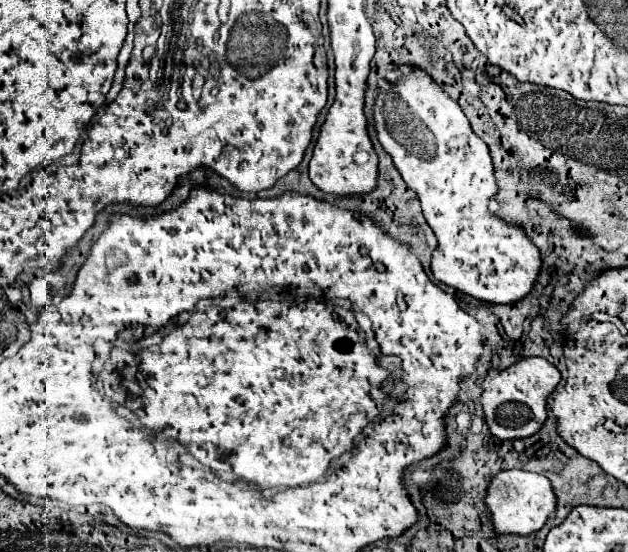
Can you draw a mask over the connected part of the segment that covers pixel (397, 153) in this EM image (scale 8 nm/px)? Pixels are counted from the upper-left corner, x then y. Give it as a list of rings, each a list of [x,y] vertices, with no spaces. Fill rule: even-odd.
[[[411,69],[407,77],[401,77],[397,83],[393,83],[391,91],[379,91],[373,115],[383,149],[391,153],[403,181],[417,193],[423,217],[437,235],[439,245],[433,251],[431,261],[433,277],[487,303],[509,305],[527,297],[541,271],[541,253],[525,235],[525,229],[521,225],[507,223],[489,211],[489,201],[497,193],[493,159],[489,155],[487,143],[473,133],[471,123],[461,107],[447,93],[443,93],[427,73]]]

